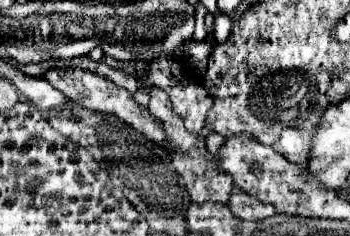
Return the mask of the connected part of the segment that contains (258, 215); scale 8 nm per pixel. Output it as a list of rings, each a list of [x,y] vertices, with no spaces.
[[[236,186],[232,188],[228,208],[234,212],[234,216],[238,216],[242,220],[262,220],[262,218],[268,218],[268,216],[276,214],[272,204],[264,204],[256,198],[248,196],[244,190],[240,190]]]

